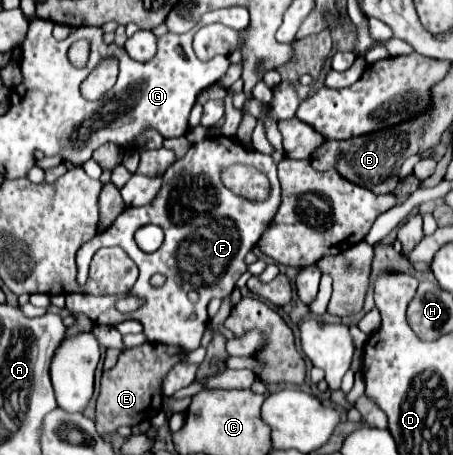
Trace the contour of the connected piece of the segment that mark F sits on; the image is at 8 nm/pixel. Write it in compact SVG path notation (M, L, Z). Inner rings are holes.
M215 135L197 145L191 145L185 157L175 161L163 173L163 185L155 199L143 207L127 207L111 227L107 227L101 235L95 235L89 243L85 243L77 251L77 283L87 283L87 267L97 249L107 245L119 245L123 251L135 259L139 267L139 279L129 291L129 295L145 297L147 303L135 313L119 313L113 303L119 295L89 295L89 293L69 293L67 311L71 315L83 313L97 325L119 325L127 319L141 321L145 327L145 335L151 343L165 345L181 345L189 351L197 349L203 337L203 331L209 323L207 303L213 297L227 297L237 279L247 271L245 255L255 247L263 231L269 227L277 207L281 203L281 189L277 181L277 167L269 155L259 151L245 151L237 141ZM231 163L251 163L259 171L263 171L271 183L271 193L263 203L245 201L243 197L235 197L221 181L221 171ZM147 223L159 225L165 231L165 241L161 249L155 253L143 253L135 243L135 231ZM153 273L165 275L163 287L151 287L149 277ZM189 291L199 293L199 301L189 301Z

